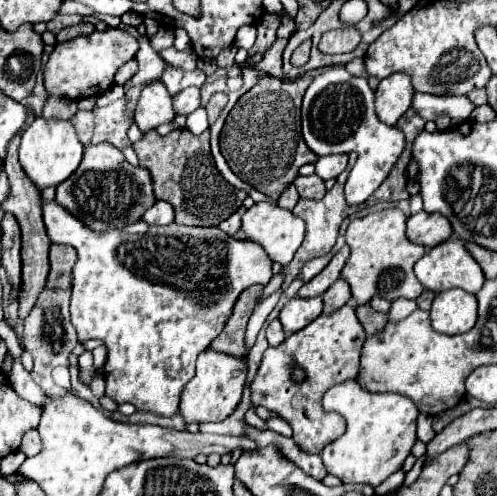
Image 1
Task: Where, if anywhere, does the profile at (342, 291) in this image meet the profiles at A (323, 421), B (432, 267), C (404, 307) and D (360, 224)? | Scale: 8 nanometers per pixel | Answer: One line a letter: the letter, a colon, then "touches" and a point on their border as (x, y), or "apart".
A: touches (336, 310)
B: apart
C: apart
D: touches (348, 285)

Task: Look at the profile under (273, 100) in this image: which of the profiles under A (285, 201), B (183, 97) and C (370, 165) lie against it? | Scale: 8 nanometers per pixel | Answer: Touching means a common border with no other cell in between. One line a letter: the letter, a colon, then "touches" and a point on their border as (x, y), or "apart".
A: touches (283, 191)
B: apart
C: touches (301, 123)

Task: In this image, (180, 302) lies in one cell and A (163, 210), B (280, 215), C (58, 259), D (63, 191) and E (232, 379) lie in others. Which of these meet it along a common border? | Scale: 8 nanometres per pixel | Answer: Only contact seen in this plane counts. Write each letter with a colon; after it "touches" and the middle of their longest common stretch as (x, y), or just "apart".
A: touches (156, 224)
B: touches (261, 248)
C: touches (76, 259)
D: touches (89, 227)
E: touches (190, 378)

